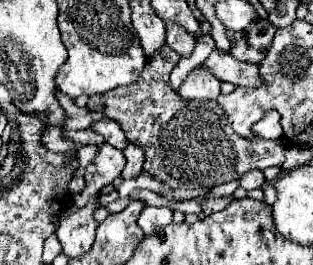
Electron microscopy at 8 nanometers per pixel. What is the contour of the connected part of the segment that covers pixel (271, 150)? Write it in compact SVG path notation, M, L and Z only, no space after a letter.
M167 24L165 44L147 58L141 80L91 96L87 102L87 108L117 120L127 140L145 150L143 170L161 178L169 188L213 188L237 180L243 168L281 166L285 162L285 148L277 140L245 140L233 132L225 110L215 100L181 100L171 88L169 72L175 68L175 60L193 52L195 36L177 24Z

